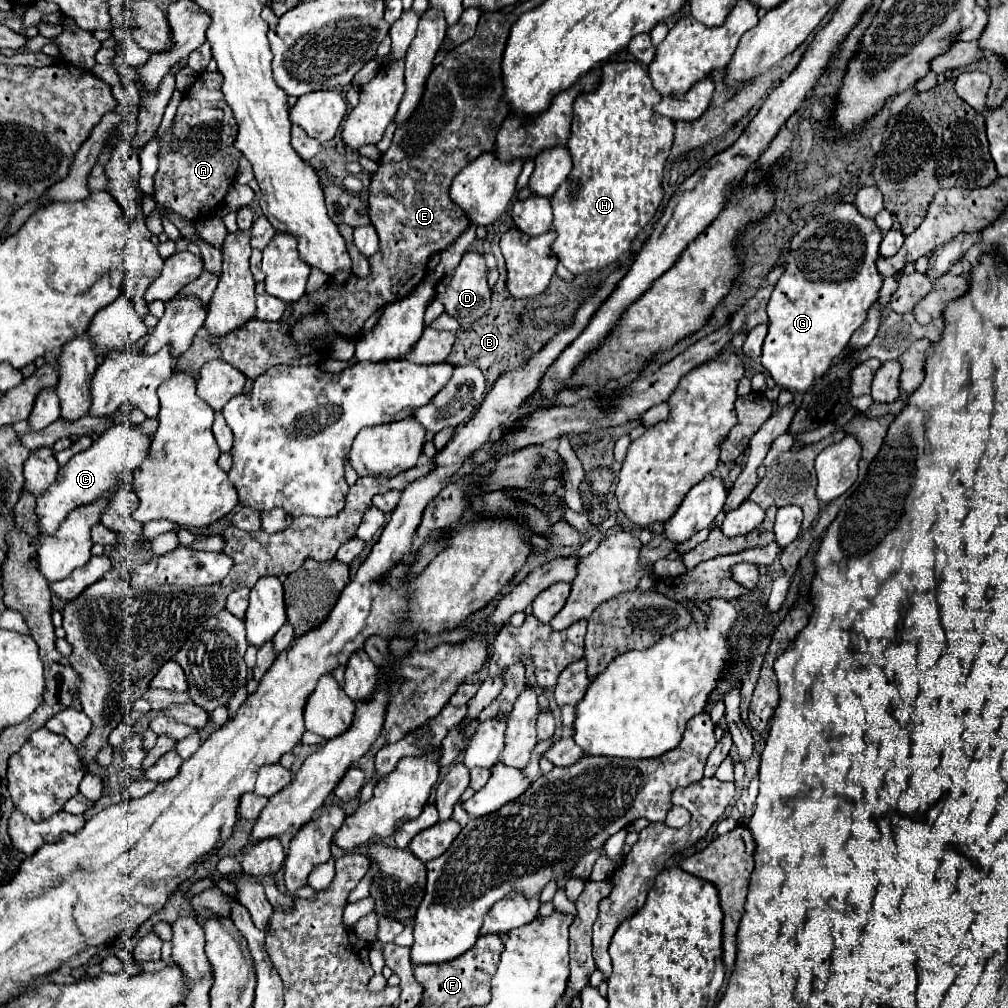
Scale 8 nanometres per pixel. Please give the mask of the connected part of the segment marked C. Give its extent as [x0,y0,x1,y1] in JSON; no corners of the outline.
[36,422,152,536]

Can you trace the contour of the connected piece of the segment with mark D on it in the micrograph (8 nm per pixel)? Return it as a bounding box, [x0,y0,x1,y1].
[436,252,490,326]

